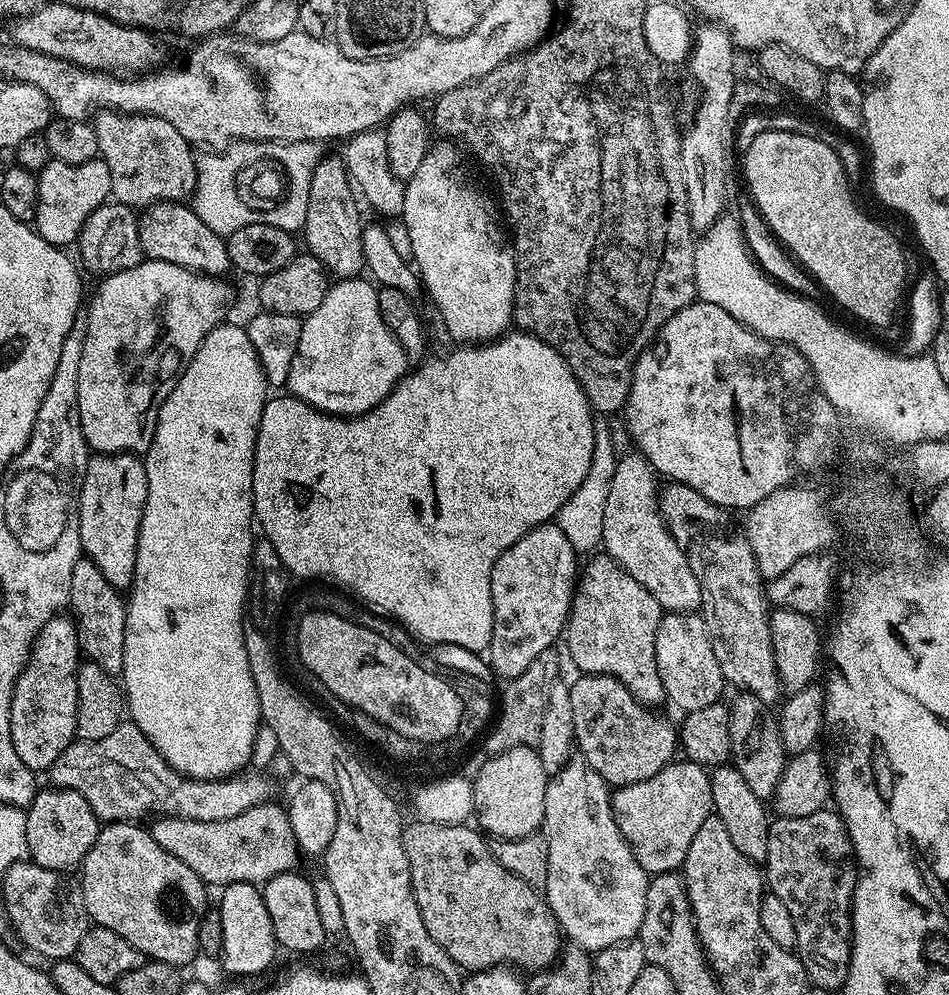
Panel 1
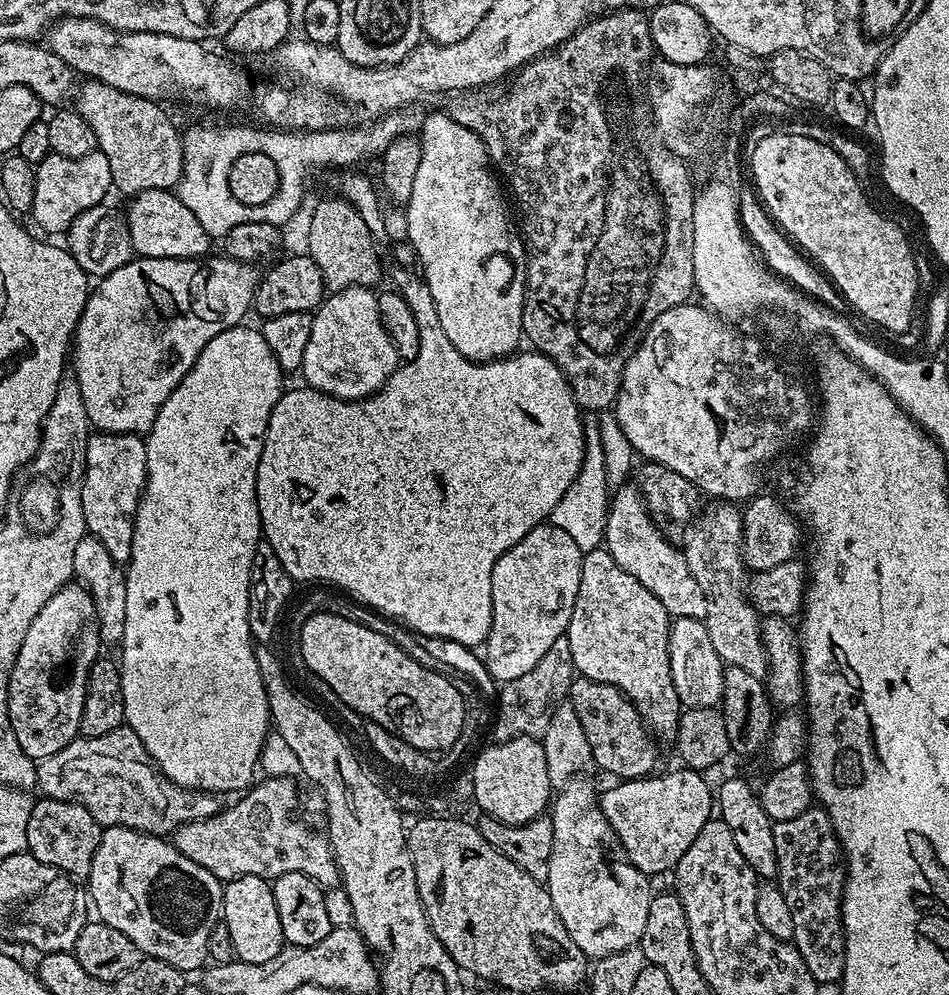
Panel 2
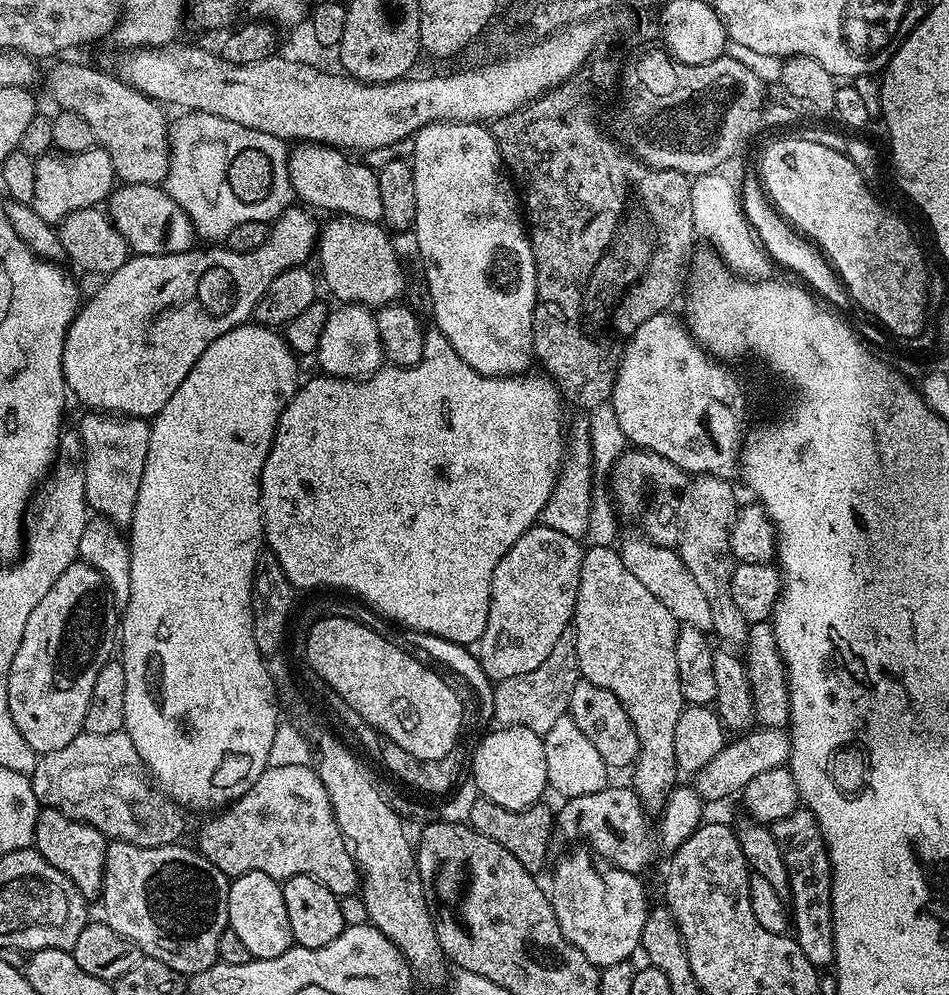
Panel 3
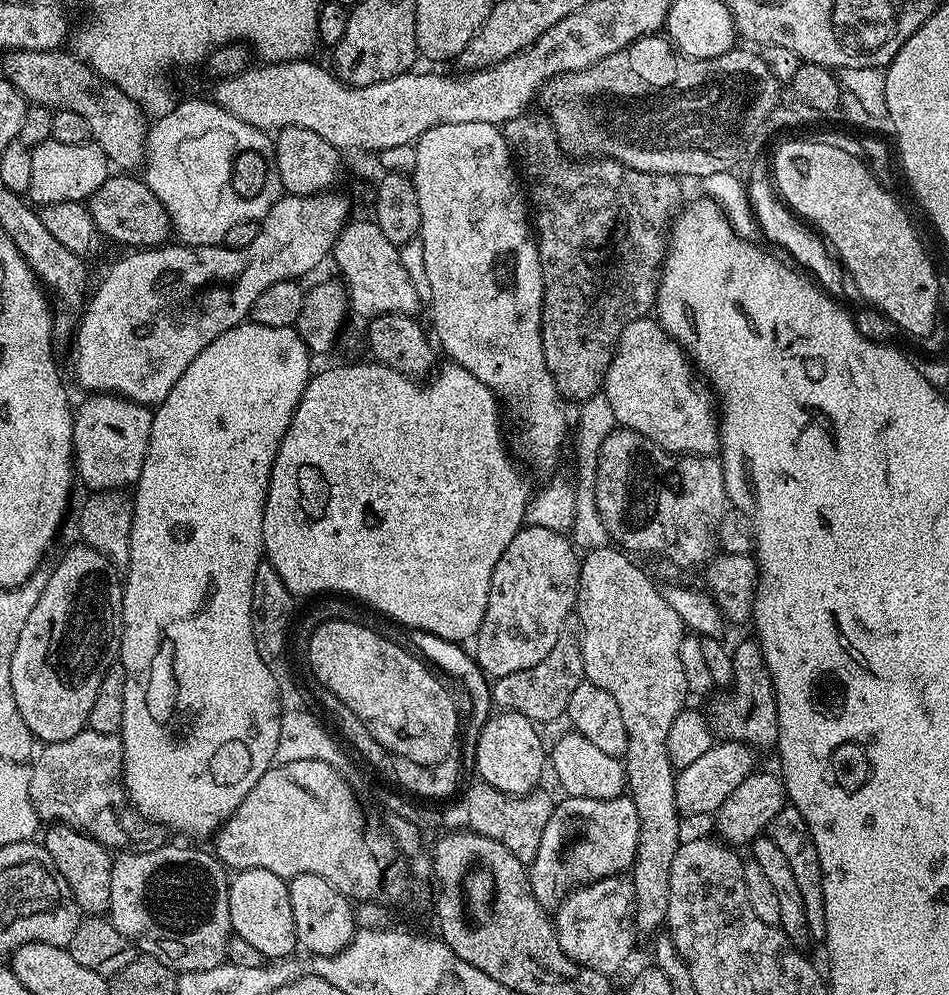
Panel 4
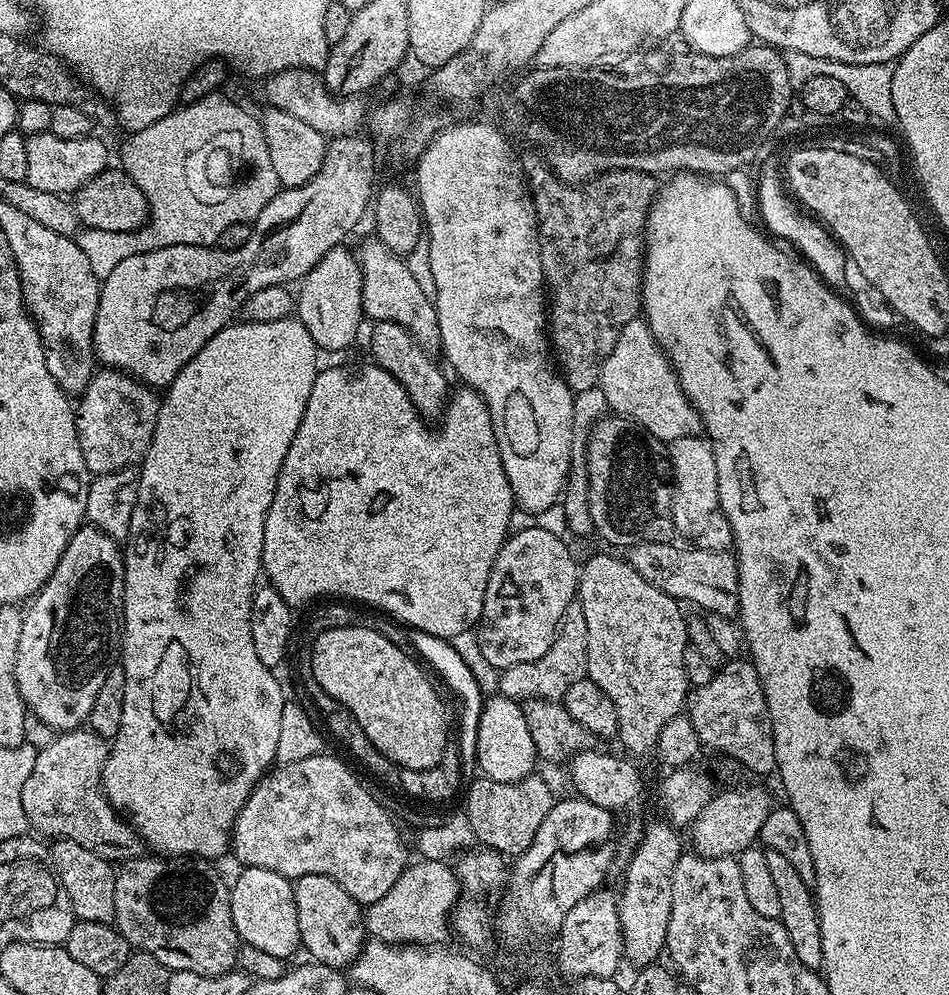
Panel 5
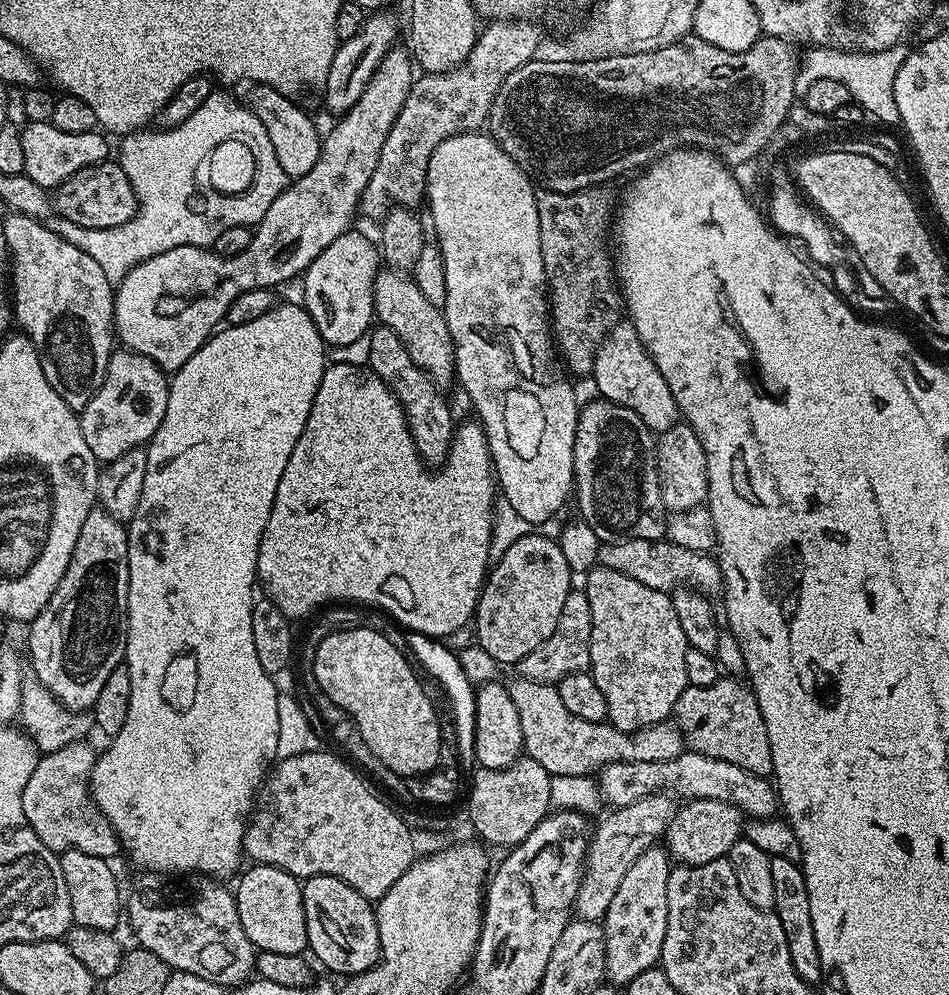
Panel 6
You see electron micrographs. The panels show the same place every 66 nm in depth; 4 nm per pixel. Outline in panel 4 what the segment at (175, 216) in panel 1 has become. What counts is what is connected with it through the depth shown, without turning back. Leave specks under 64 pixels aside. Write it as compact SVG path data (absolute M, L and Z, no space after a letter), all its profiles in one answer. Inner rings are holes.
M109 175L108 180L102 182L102 186L98 186L98 190L88 197L86 207L101 237L108 239L109 236L120 244L129 244L129 249L154 248L169 239L170 225L166 210L162 202L154 198L154 190L150 190L150 186L146 186L139 175Z

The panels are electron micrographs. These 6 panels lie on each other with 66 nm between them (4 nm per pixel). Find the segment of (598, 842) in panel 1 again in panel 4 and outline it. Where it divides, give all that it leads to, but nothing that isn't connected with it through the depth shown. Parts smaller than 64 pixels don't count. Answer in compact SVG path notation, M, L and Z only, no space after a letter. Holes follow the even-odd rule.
M620 874L573 887L554 912L556 937L562 950L576 964L613 974L627 962L638 939L634 927L635 907L631 879Z

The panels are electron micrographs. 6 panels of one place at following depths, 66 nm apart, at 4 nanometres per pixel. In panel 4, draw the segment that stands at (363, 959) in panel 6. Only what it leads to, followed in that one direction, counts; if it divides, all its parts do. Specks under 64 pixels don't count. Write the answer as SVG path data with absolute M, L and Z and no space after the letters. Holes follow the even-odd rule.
M298 874L288 881L290 910L294 910L296 943L312 956L333 956L352 941L358 931L353 901L318 874Z

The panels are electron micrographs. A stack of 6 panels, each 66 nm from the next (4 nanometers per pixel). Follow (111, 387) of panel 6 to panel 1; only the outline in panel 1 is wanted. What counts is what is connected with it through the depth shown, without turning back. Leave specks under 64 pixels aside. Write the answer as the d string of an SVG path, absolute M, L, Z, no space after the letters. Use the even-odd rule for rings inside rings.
M130 452L96 454L89 459L88 469L80 487L80 547L83 555L102 570L110 586L131 589L138 554L138 534L148 497L144 461Z

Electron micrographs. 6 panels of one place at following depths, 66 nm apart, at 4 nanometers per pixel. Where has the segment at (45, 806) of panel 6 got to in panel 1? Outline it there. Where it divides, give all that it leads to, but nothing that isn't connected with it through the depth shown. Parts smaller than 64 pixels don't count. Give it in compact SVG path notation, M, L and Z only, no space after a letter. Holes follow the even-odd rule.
M121 722L114 734L106 734L106 738L73 742L58 754L50 769L51 783L82 794L102 822L136 822L141 819L139 816L177 816L194 822L238 818L238 814L273 799L273 781L267 775L248 775L237 774L227 780L195 780L183 776L168 765L162 754L154 750L150 738L131 722Z

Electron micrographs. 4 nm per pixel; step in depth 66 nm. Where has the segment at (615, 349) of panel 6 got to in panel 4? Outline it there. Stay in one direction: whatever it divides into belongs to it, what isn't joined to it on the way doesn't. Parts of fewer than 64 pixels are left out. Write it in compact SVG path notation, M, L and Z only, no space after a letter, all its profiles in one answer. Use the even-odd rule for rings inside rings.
M651 315L630 322L622 330L606 370L602 395L610 398L619 427L642 434L667 452L684 456L719 453L720 426L713 395L698 379L692 361L679 342L668 336L660 321Z

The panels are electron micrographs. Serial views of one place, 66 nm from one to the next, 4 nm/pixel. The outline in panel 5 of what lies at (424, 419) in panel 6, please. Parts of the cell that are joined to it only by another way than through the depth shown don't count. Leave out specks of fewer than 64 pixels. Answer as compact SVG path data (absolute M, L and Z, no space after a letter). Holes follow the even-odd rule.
M375 321L371 325L372 333L368 336L368 344L372 347L372 356L376 359L375 367L390 375L406 390L410 402L418 410L425 421L436 422L444 415L444 409L450 399L450 387L444 377L445 369L431 360L429 349L423 348L406 329L398 326L398 322Z

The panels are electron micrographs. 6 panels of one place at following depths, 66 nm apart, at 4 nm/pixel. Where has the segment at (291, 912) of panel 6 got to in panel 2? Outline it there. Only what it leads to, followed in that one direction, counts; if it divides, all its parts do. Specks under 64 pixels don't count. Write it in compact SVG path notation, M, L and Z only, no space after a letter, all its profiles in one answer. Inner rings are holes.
M240 876L224 884L222 922L226 930L230 930L230 942L236 951L236 959L242 962L265 964L286 947L278 908L274 906L272 885L257 876Z

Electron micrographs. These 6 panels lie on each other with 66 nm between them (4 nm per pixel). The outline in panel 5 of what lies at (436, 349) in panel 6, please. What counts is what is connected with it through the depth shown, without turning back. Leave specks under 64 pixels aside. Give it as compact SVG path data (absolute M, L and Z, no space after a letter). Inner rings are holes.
M369 238L360 244L358 259L362 274L363 315L369 321L398 322L423 348L440 348L438 314L434 300L422 294L421 287L414 282L408 269L408 261L403 256L396 256L378 239Z

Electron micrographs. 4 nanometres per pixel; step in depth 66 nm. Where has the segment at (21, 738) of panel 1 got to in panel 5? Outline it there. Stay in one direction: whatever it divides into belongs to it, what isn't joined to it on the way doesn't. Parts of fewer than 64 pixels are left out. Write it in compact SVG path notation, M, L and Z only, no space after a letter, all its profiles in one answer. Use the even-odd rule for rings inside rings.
M85 523L70 538L54 574L24 612L16 651L16 681L25 709L53 733L77 731L87 721L106 674L117 663L123 623L121 545L93 524Z

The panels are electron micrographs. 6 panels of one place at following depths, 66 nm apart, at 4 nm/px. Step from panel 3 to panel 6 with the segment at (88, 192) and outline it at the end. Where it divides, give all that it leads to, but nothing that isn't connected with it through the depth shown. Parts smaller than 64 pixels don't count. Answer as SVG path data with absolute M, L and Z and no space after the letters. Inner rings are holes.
M34 122L25 123L20 133L22 151L26 157L24 175L38 182L38 186L49 190L56 189L59 184L66 182L66 178L78 174L78 170L103 164L109 159L109 137L100 130L86 134L66 134L66 130L58 130L58 126L54 126L51 122Z

